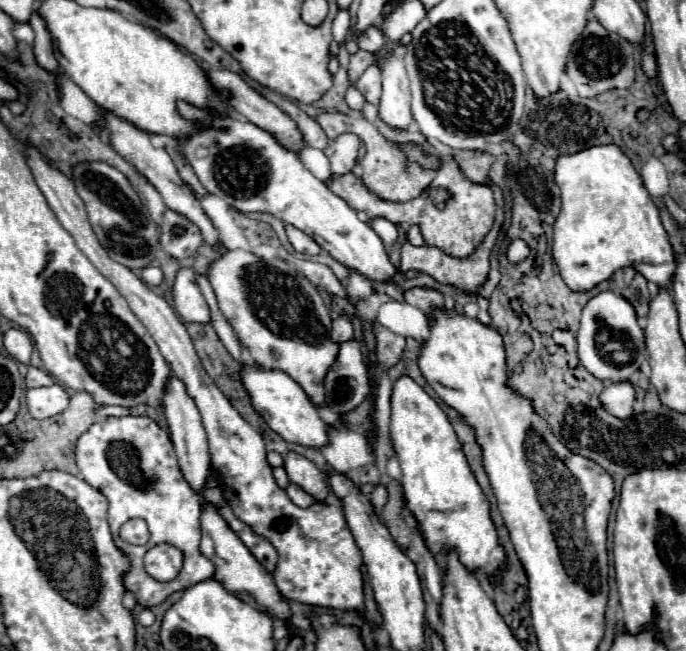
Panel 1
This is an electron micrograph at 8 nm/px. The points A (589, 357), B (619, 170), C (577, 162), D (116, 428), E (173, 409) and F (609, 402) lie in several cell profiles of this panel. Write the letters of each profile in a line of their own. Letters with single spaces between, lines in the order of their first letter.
A
B C
D
E
F

